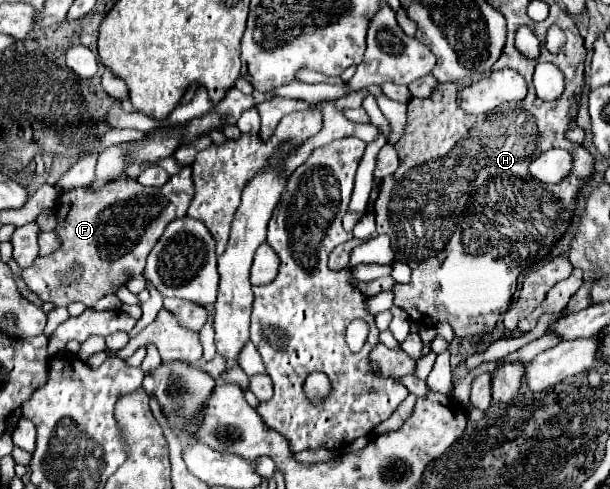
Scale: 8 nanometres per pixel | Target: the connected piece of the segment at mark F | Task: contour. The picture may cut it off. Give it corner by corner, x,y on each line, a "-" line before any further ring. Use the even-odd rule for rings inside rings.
185,166
179,174
171,176
161,188
147,188
131,178
119,178
93,194
83,188
61,194
57,200
57,234
61,236
61,248
49,256
37,258
29,270
23,270
25,284
45,302
57,306
83,302
91,308
99,298
117,294
119,288
125,286
123,274
131,280
143,272
147,254
167,224
187,214
191,198
191,166
-
75,266
83,270
81,278
73,284
59,284
59,274

